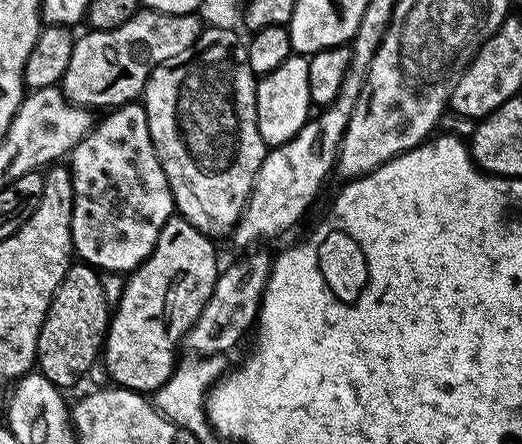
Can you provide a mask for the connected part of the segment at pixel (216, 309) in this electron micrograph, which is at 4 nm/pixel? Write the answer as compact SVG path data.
M251 251L244 261L235 261L224 268L215 281L213 295L209 295L209 303L195 320L195 326L183 337L183 345L191 348L195 355L204 357L215 354L230 354L230 349L246 335L252 332L259 315L259 305L263 302L263 292L271 274L272 254Z

